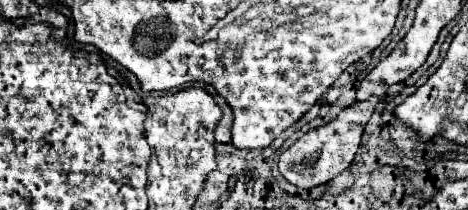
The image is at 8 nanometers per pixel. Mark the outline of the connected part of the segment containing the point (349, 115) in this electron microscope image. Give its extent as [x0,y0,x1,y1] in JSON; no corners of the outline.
[278,102,372,190]

